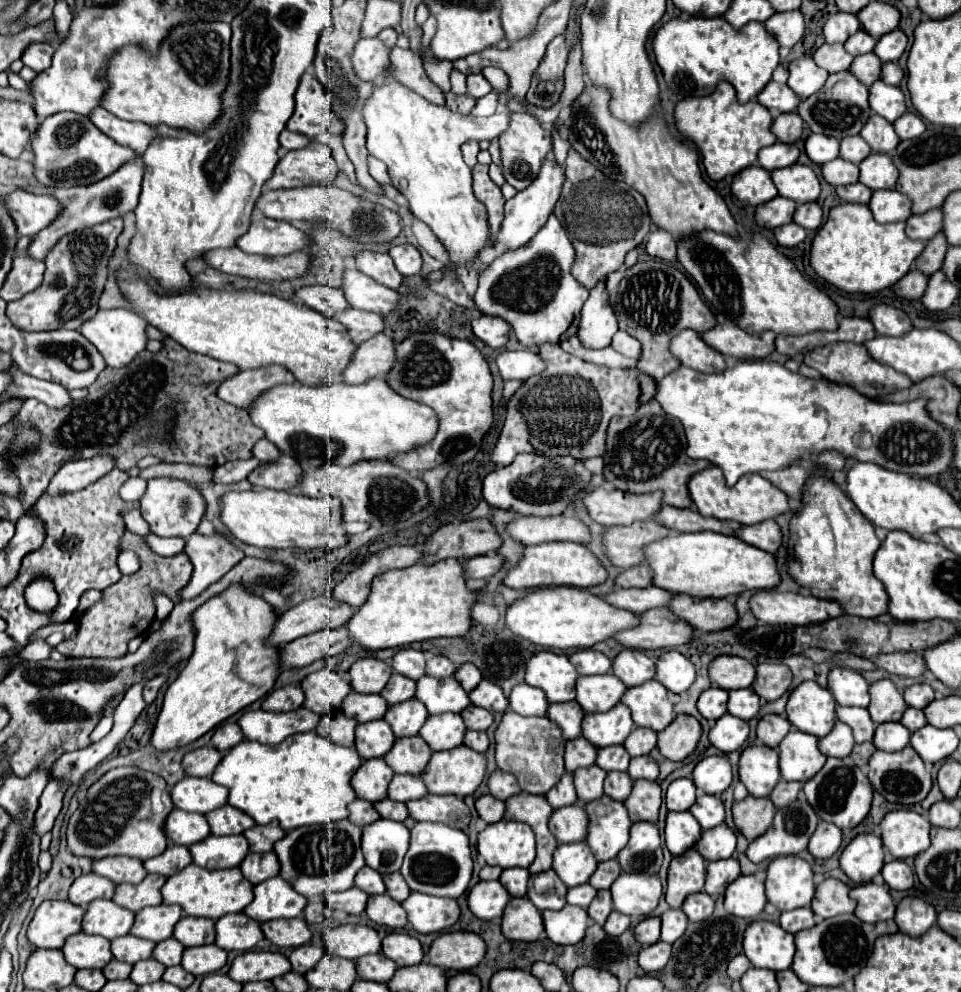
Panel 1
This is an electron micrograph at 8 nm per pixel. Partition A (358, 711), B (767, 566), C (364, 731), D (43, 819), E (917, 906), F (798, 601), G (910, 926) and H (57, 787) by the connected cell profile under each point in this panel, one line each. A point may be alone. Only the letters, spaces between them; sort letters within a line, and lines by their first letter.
A
B
C
D H
E G
F

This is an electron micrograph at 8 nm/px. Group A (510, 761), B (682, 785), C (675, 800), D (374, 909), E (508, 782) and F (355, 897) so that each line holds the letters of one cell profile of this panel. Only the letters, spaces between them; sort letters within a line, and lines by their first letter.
A
B C
D
E
F

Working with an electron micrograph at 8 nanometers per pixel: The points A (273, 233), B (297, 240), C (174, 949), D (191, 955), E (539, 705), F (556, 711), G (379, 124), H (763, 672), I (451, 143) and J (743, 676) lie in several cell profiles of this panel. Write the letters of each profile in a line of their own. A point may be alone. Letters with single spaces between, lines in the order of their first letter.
A B
C
D
E
F
G I
H
J

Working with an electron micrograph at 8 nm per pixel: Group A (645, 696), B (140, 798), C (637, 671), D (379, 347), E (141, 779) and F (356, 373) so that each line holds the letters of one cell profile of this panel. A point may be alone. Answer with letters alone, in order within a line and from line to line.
A
B E
C
D F

